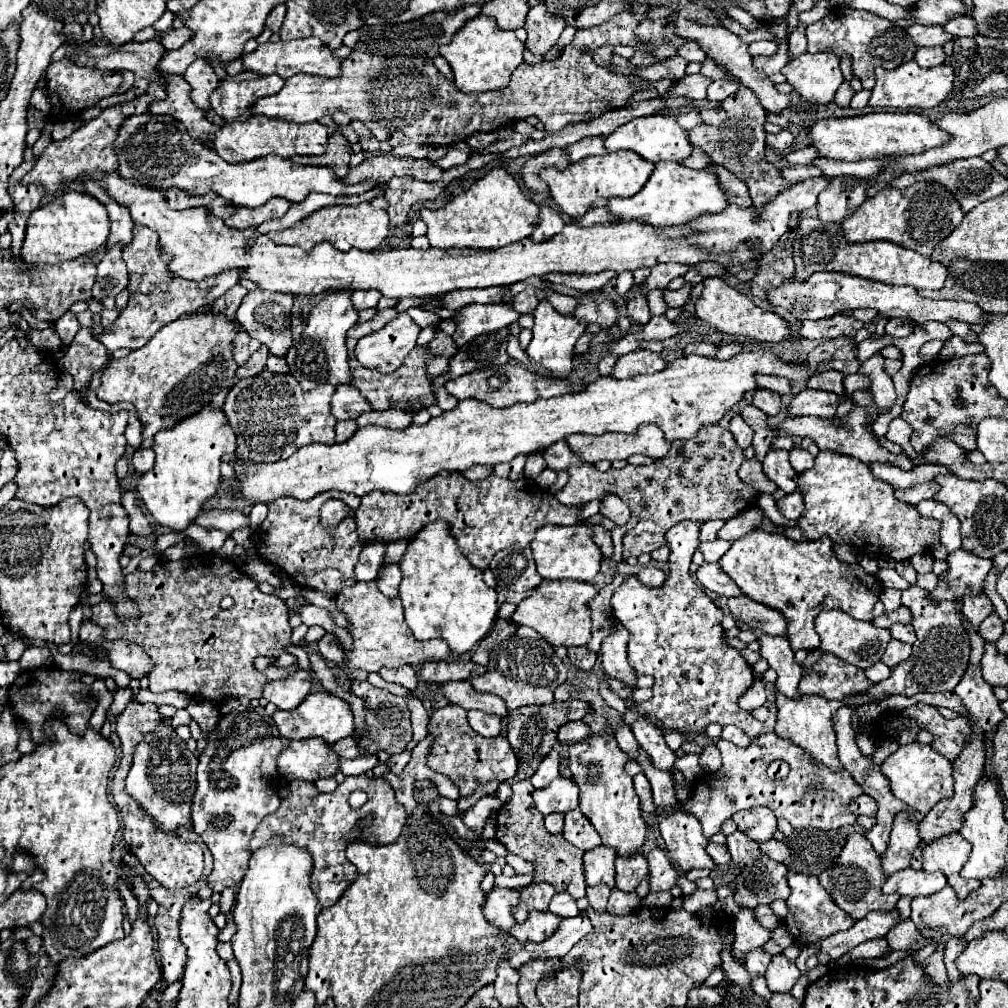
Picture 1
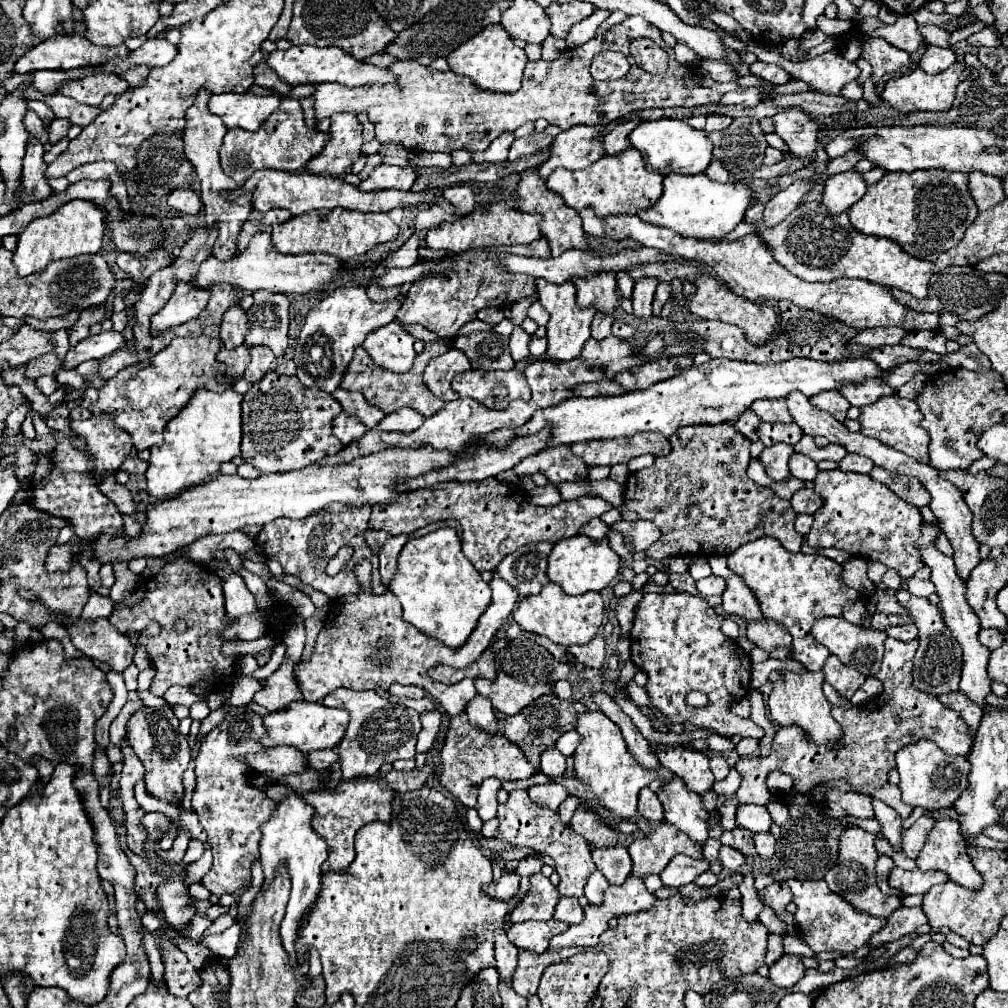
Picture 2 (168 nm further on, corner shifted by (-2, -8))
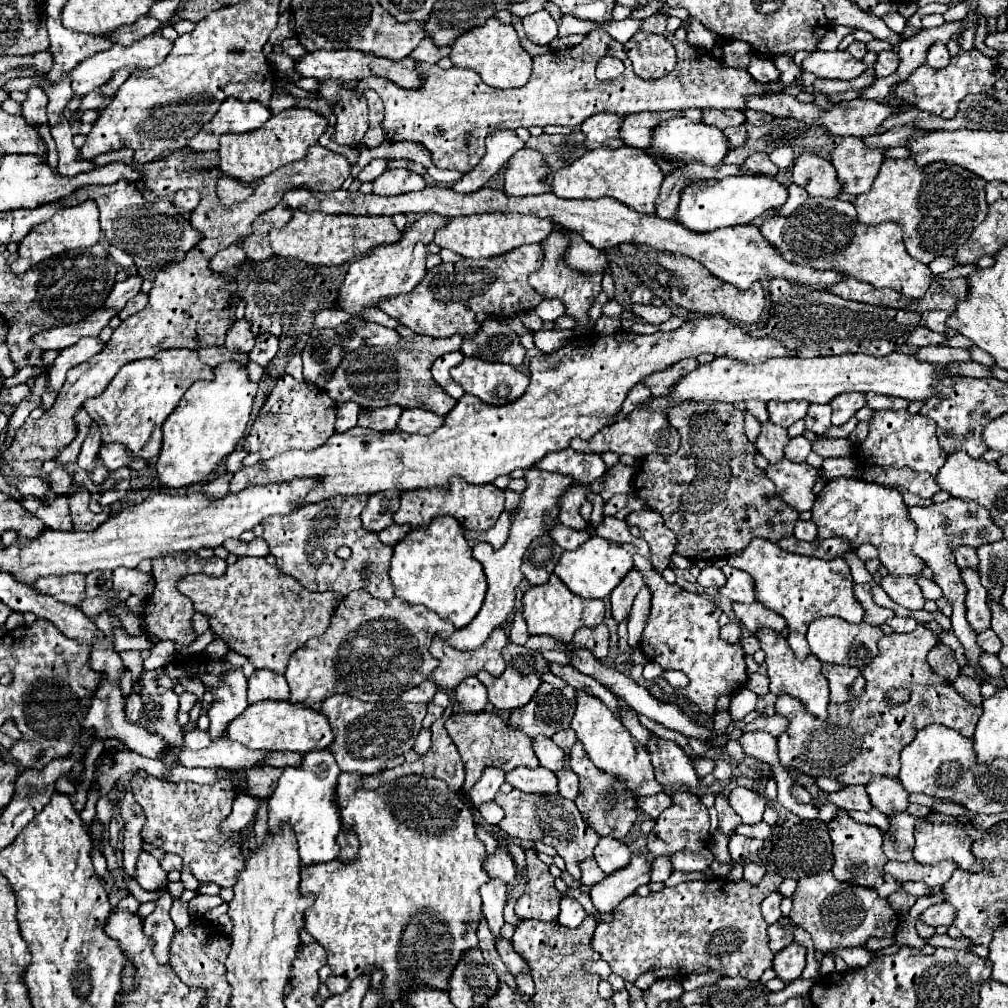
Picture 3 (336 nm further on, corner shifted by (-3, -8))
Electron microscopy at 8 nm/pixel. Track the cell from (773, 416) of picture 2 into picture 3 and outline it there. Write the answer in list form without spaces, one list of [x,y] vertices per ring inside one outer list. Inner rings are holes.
[[[770,401],[768,403],[768,413],[770,413],[770,421],[782,427],[790,427],[794,421],[802,419],[806,415],[810,403],[806,401],[792,401],[792,403],[784,403],[784,401]]]

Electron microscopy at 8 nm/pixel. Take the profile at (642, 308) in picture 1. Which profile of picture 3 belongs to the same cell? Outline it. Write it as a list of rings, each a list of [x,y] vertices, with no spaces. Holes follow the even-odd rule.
[[[640,285],[640,287],[636,287],[636,289],[630,293],[630,301],[632,301],[632,303],[638,303],[638,305],[648,305],[648,303],[652,301],[652,295],[654,295],[652,289]]]

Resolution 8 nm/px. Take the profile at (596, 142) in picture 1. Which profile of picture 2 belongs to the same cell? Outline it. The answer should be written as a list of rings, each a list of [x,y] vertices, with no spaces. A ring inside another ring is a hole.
[[[639,119],[633,121],[625,121],[621,125],[617,125],[617,129],[613,129],[611,133],[607,133],[603,137],[603,145],[605,145],[605,155],[619,155],[625,149],[629,149],[629,133],[635,129],[635,125],[639,125]]]

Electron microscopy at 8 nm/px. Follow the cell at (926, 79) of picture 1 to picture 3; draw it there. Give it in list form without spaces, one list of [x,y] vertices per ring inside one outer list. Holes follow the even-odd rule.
[[[972,49],[972,51],[962,51],[962,53],[954,55],[950,59],[950,65],[940,69],[940,71],[936,71],[928,63],[924,63],[906,81],[896,85],[894,95],[896,95],[896,99],[908,101],[910,105],[914,105],[914,107],[918,107],[926,113],[932,113],[932,115],[942,117],[942,119],[952,119],[952,117],[956,117],[958,103],[966,95],[970,95],[970,93],[988,93],[1004,73],[1006,73],[1006,69],[1000,63],[996,63],[994,59],[988,59],[980,51]]]

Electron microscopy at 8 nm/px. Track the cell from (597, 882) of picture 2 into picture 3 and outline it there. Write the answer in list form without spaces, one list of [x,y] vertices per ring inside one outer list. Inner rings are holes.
[[[594,859],[582,861],[580,871],[582,871],[580,881],[582,881],[586,887],[592,887],[592,885],[596,885],[596,883],[600,883],[600,881],[604,879],[604,873],[602,873],[602,869],[598,869],[598,865],[596,865]]]

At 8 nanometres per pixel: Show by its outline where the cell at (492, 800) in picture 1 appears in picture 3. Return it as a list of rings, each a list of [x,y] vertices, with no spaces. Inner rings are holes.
[[[484,769],[482,777],[474,783],[474,789],[470,789],[470,799],[474,801],[476,807],[480,807],[482,803],[488,803],[494,799],[494,795],[500,791],[500,785],[504,783],[506,773],[502,773],[500,769]]]

